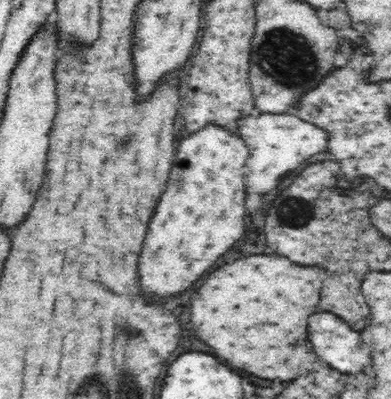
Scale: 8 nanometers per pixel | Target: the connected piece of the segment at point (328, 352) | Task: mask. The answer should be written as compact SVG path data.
M320 312L320 314L310 316L310 320L308 320L308 334L310 334L310 342L314 344L316 354L326 364L336 368L336 371L340 370L344 374L356 374L366 364L370 364L370 350L362 342L362 336L358 332L354 332L346 322L342 322L338 316L334 316L330 312Z

